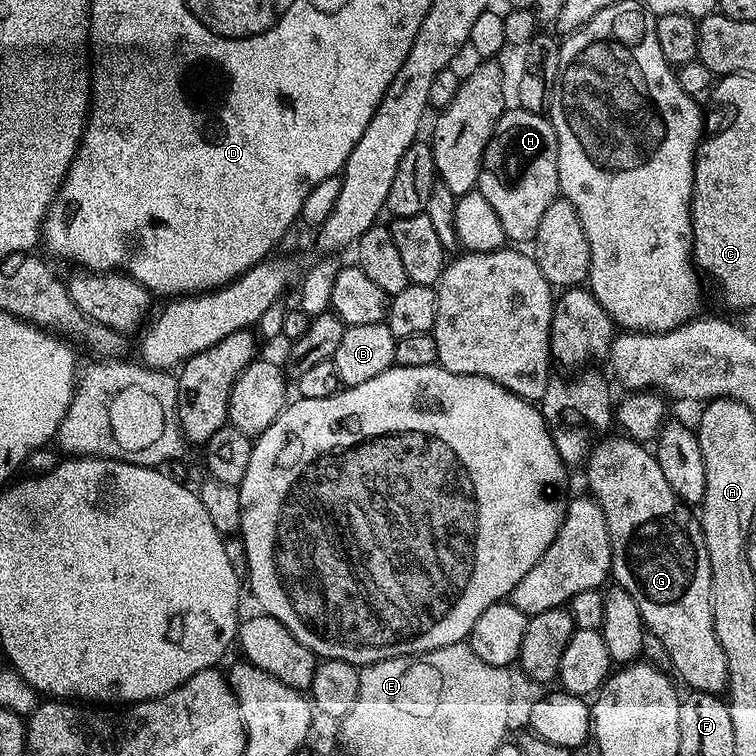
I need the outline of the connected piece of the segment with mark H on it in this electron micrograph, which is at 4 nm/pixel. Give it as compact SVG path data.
M519 106L509 107L500 115L484 151L478 190L482 198L494 206L494 214L498 214L498 222L502 222L502 230L509 241L535 241L542 214L546 214L550 202L560 196L558 142L547 115L527 112Z

